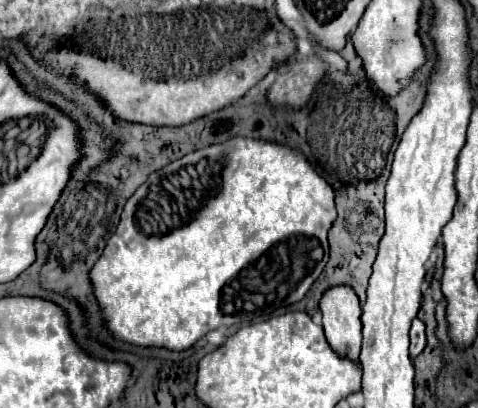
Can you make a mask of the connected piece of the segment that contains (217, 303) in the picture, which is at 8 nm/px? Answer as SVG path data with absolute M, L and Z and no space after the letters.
M234 137L226 143L210 145L188 153L182 159L176 159L166 167L154 171L136 189L136 193L124 205L124 213L120 225L116 227L116 233L108 239L104 253L92 267L90 283L94 287L94 297L102 313L102 325L114 339L124 343L132 343L138 347L164 347L172 351L184 351L190 349L208 331L214 331L218 327L232 327L256 319L266 319L276 309L298 303L322 273L324 265L328 263L328 229L332 225L332 219L336 219L332 189L328 189L328 185L324 185L324 179L312 169L308 161L304 161L304 155L296 153L294 149L288 149L284 145L268 145L268 141Z

